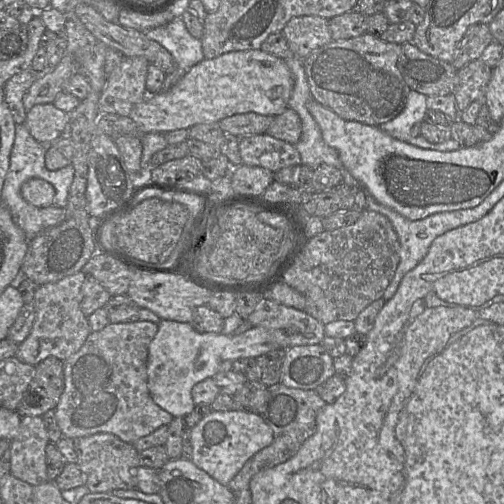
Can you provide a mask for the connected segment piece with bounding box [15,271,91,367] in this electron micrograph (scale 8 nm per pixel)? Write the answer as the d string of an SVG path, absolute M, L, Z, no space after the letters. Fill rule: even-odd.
M79 271L59 281L37 287L32 302L35 320L29 335L18 345L15 354L21 362L35 367L49 356L64 362L82 347L91 332L88 318L80 308L81 287L85 279L86 274Z

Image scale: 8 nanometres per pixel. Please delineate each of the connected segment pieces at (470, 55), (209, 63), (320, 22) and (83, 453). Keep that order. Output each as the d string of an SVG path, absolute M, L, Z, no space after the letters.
M486 24L472 25L458 45L452 65L460 70L471 61L480 59L485 48L494 41Z
M262 50L233 51L194 65L168 92L148 95L134 106L129 117L143 134L166 133L189 129L197 124L219 122L235 114L253 112L265 116L279 116L288 108L294 88L293 76L286 62Z
M319 16L294 17L282 32L290 50L299 59L332 41L328 20Z
M96 433L71 440L77 455L76 464L82 471L85 485L90 492L136 488L135 470L140 466L140 452L134 448L133 444L122 441L112 433Z

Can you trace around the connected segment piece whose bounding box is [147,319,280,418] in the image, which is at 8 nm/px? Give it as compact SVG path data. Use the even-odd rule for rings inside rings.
M162 319L148 349L147 384L151 398L174 418L185 417L196 406L192 398L193 387L205 379L214 377L219 372L219 366L222 362L234 361L239 358L257 358L273 349L280 348L274 346L270 331L264 327L251 327L239 335L224 335L221 333L200 333L188 322Z

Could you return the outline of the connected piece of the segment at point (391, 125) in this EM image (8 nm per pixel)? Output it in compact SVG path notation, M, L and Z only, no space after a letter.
M410 91L402 112L394 119L379 125L378 127L391 137L420 147L436 151L454 151L461 146L449 138L442 143L430 143L419 133L419 125L423 121L427 96L416 91Z

